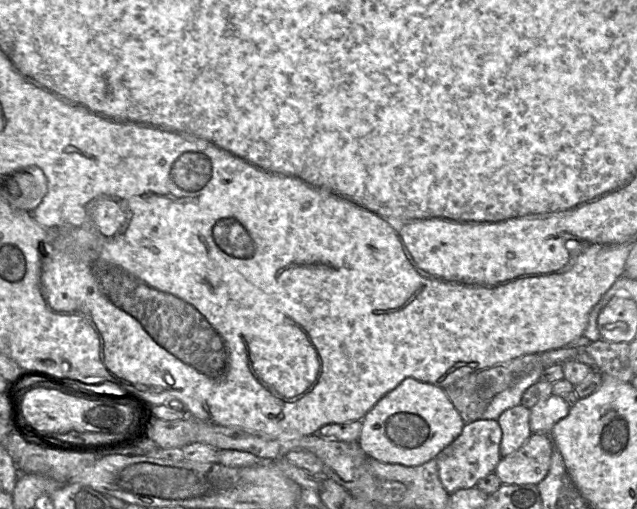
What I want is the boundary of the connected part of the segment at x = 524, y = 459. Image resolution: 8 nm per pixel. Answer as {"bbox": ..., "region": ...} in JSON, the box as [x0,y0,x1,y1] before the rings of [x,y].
{"bbox":[494,433,552,484],"region":[[[532,433],[517,451],[500,459],[494,472],[503,484],[538,484],[549,472],[552,450],[548,434]]]}

